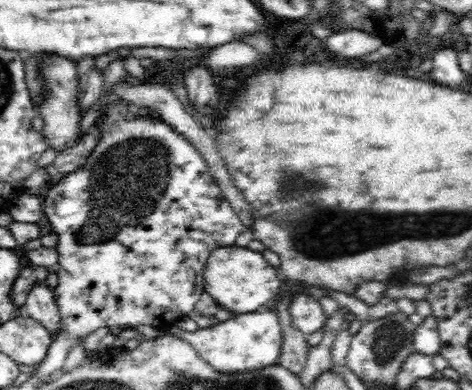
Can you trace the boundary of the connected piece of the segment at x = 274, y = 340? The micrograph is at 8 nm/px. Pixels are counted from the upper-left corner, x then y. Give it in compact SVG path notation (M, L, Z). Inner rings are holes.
M263 309L259 313L239 315L229 321L217 323L213 327L205 327L193 333L179 333L181 339L191 343L203 361L209 361L215 369L225 369L231 373L245 373L275 365L281 357L283 347L283 329L275 309Z

